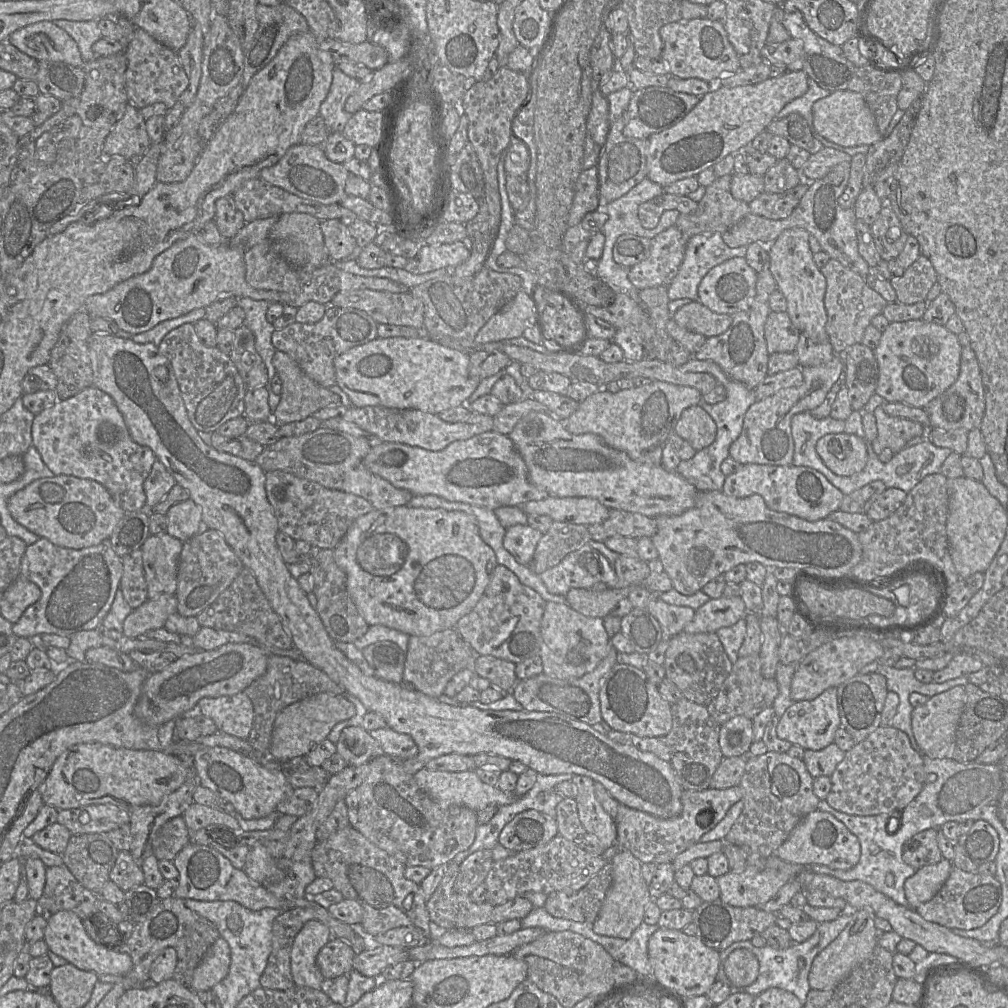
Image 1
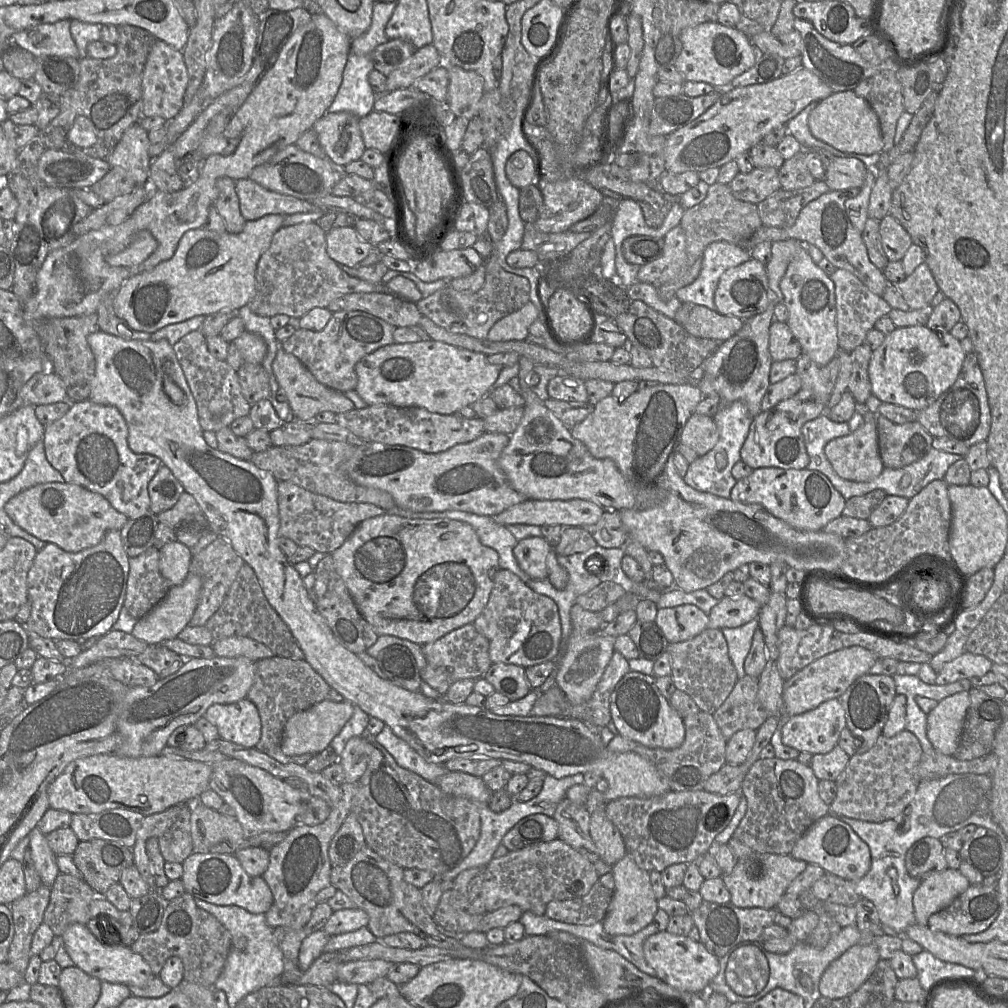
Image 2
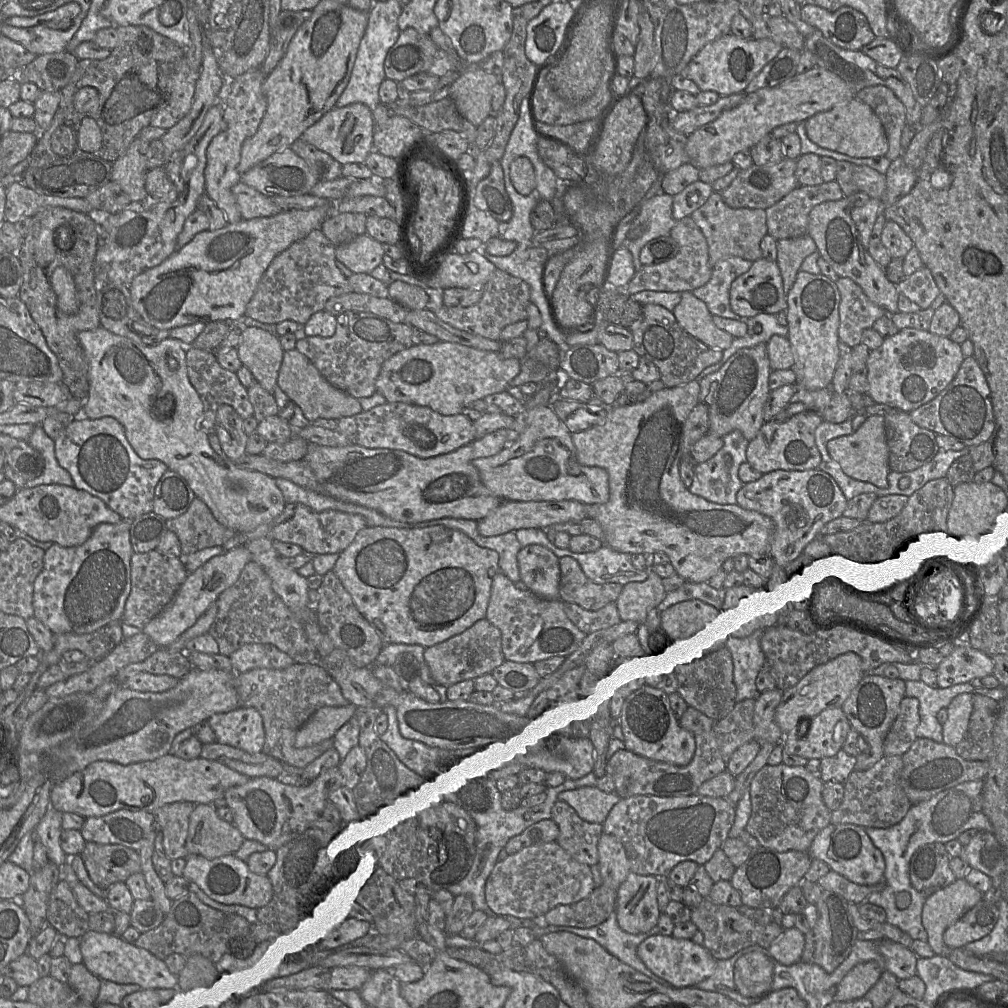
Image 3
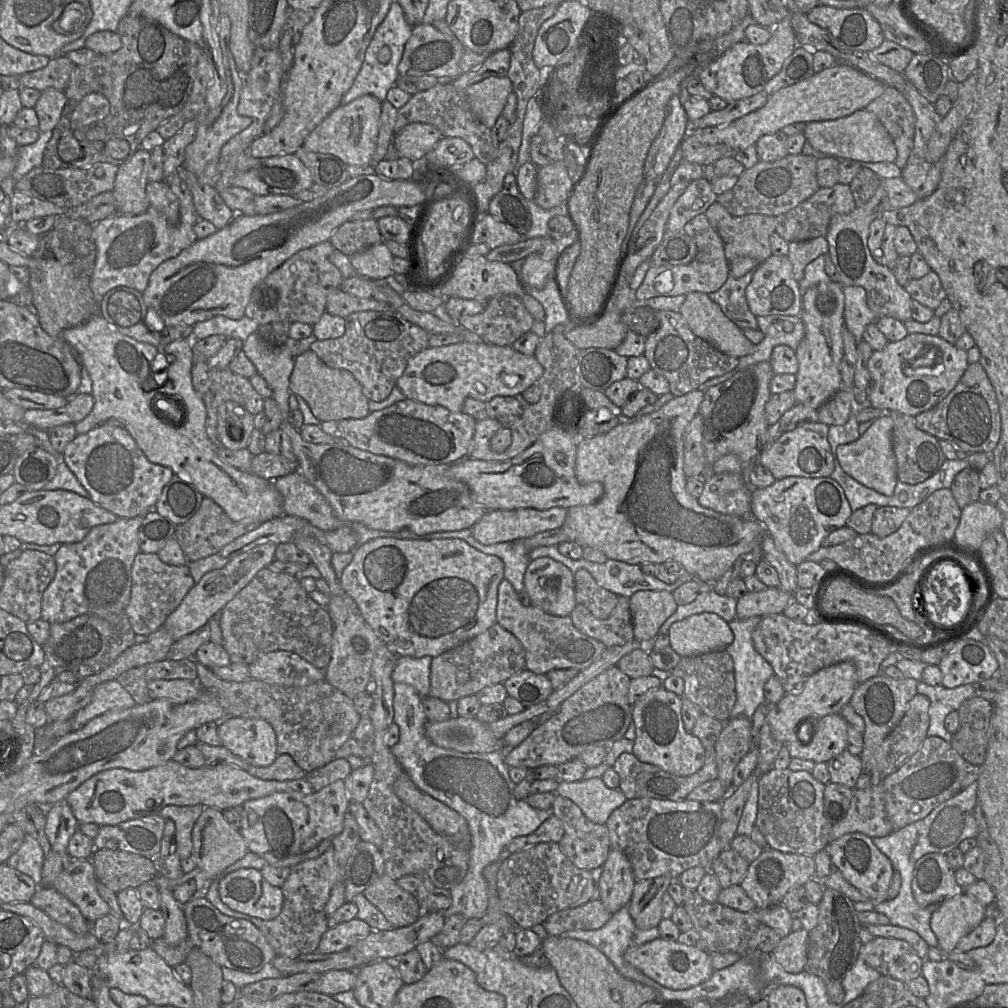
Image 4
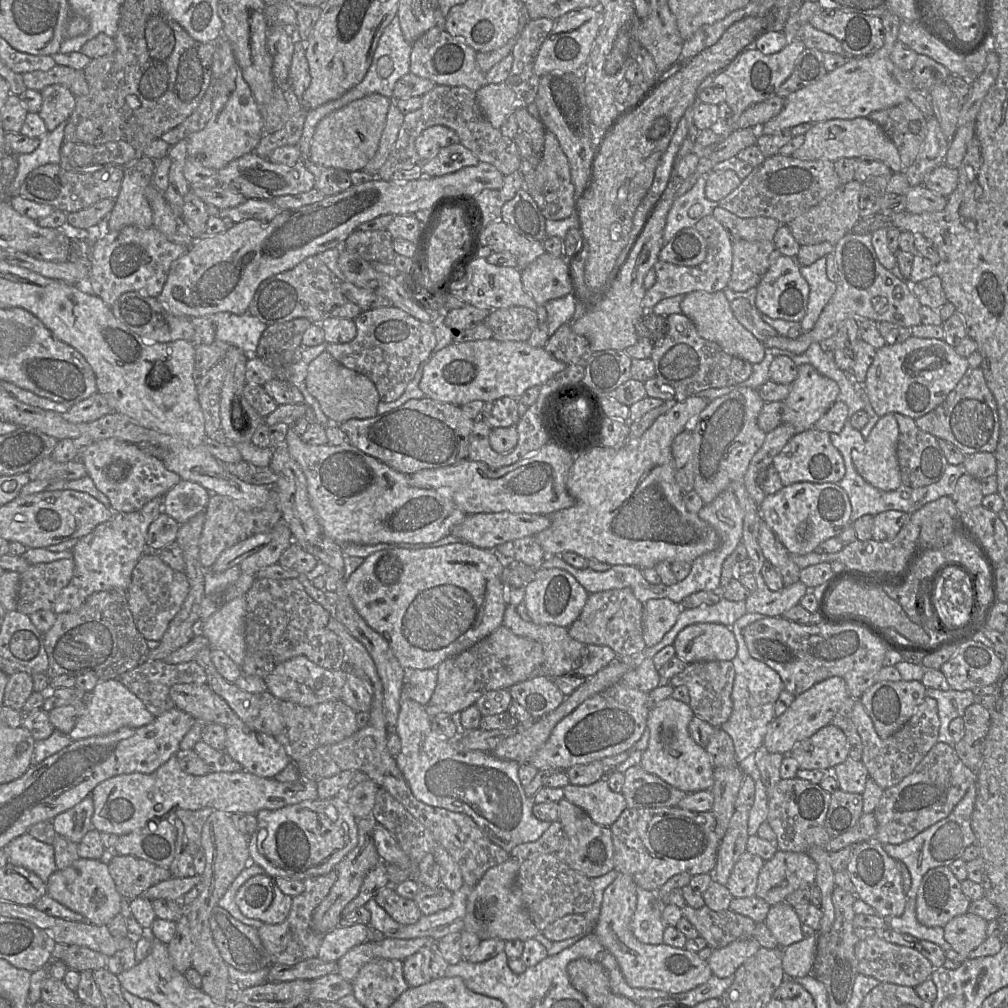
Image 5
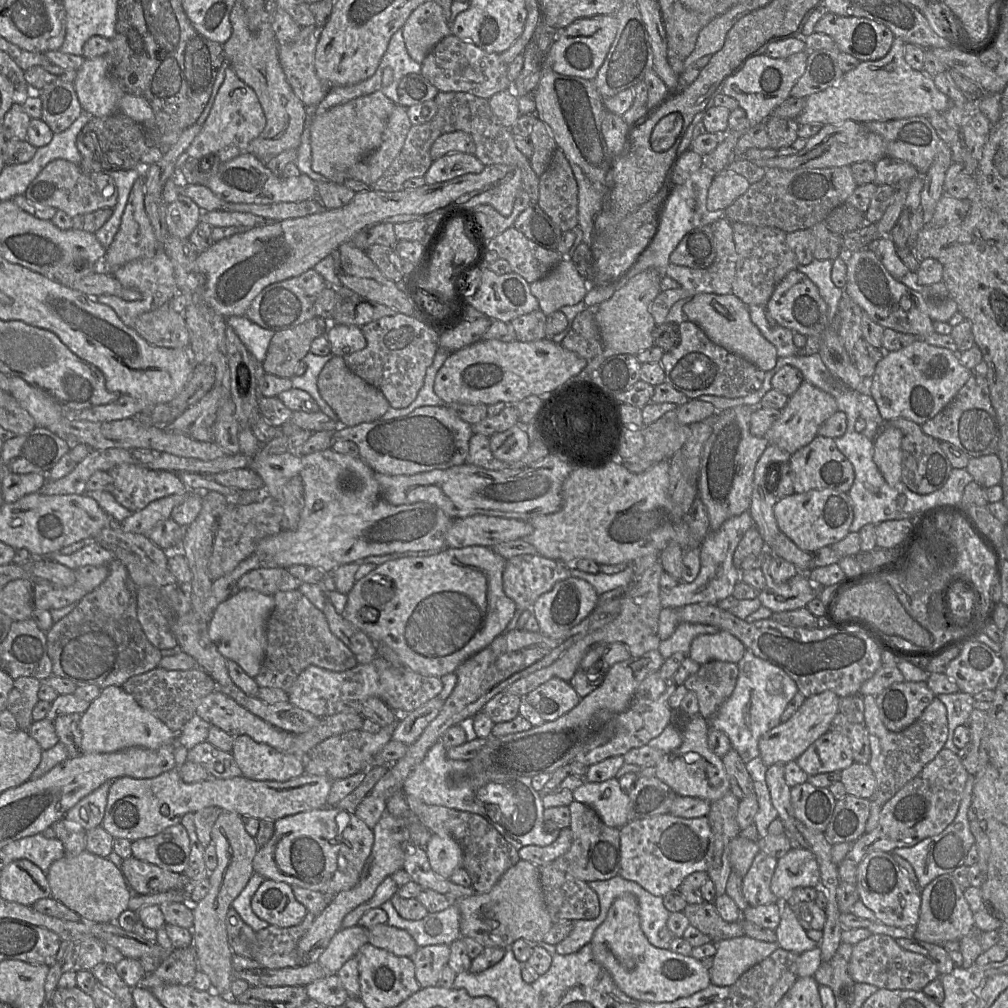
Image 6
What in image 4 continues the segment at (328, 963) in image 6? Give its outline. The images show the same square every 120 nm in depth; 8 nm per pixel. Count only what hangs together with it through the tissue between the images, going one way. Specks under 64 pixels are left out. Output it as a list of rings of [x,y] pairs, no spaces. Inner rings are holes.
[[[359,918],[328,928],[323,934],[316,952],[329,954],[347,950],[357,940],[366,937],[371,930],[371,927]]]

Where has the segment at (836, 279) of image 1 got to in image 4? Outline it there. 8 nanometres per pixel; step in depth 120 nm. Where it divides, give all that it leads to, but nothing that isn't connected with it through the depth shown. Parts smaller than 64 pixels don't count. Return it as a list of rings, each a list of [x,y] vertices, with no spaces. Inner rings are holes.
[[[842,286],[845,299],[844,327],[859,341],[870,323],[876,321],[876,315],[867,305],[866,291],[861,286]]]

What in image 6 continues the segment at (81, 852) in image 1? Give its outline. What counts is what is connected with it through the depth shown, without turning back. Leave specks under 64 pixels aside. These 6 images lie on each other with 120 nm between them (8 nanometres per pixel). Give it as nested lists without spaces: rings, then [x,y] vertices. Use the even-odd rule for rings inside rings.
[[[134,857],[123,860],[120,870],[128,886],[138,895],[152,895],[169,890],[181,890],[194,883],[183,873],[164,870]]]

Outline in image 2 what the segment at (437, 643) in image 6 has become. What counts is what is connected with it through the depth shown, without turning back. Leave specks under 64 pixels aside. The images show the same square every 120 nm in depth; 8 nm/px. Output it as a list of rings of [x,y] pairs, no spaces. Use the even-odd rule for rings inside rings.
[[[386,512],[382,515],[362,521],[349,538],[331,554],[336,570],[348,588],[357,608],[363,617],[371,624],[375,632],[378,635],[392,635],[407,639],[421,646],[432,643],[464,625],[473,623],[487,605],[493,588],[495,572],[500,569],[497,551],[483,545],[473,527],[468,523],[447,518],[411,519]]]

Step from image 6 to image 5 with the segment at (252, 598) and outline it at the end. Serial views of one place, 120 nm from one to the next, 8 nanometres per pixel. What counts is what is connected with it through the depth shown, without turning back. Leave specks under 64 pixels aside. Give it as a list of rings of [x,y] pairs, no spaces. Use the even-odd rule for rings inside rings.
[[[245,595],[223,604],[201,624],[201,634],[209,641],[211,649],[222,650],[240,668],[246,652]]]

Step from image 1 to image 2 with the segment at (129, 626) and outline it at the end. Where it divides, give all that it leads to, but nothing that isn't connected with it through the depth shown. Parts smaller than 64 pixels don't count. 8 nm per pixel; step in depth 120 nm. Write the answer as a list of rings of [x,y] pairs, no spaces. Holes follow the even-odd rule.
[[[188,573],[181,585],[171,587],[146,616],[136,621],[131,635],[149,646],[157,646],[166,640],[177,638],[190,623],[201,589],[201,578]]]

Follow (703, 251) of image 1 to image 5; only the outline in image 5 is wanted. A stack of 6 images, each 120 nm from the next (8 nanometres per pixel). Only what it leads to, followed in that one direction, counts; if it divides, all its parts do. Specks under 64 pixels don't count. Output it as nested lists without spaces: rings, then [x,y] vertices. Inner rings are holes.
[[[729,287],[723,290],[736,319],[758,340],[779,336],[777,331],[761,319],[761,312],[755,304],[757,289],[751,288],[745,292],[735,292]]]

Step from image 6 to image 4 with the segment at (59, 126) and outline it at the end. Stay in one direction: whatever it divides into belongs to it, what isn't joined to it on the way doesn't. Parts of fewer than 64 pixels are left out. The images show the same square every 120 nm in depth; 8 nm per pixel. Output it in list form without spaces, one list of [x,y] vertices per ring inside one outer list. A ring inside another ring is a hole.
[[[47,88],[41,92],[34,106],[38,118],[39,132],[52,131],[60,120],[66,103],[64,91]]]

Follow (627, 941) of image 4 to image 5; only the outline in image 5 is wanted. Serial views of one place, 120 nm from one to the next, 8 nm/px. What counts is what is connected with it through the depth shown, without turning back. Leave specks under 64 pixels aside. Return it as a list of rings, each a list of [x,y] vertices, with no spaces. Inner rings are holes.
[[[637,888],[637,907],[631,920],[631,930],[644,944],[663,943],[665,923],[662,918],[662,901],[656,892]]]

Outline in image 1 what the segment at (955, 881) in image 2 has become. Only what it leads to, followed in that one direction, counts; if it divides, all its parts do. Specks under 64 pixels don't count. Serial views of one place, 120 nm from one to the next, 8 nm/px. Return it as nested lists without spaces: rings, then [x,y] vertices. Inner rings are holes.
[[[949,860],[919,868],[914,875],[906,879],[904,891],[910,908],[916,909],[930,901],[948,879],[953,864]]]

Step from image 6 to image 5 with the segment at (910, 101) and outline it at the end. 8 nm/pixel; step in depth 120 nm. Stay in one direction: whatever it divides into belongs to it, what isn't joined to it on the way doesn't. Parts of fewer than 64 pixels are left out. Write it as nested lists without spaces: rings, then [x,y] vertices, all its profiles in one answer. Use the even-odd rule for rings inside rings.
[[[894,14],[880,17],[884,27],[884,46],[876,53],[859,58],[848,58],[847,62],[823,76],[819,81],[806,86],[785,100],[782,111],[761,125],[755,125],[757,138],[782,129],[791,129],[801,123],[818,123],[832,119],[854,119],[867,117],[874,111],[894,107],[908,99],[908,93],[917,89],[911,72],[899,69],[890,59],[891,51],[898,41],[900,19]]]

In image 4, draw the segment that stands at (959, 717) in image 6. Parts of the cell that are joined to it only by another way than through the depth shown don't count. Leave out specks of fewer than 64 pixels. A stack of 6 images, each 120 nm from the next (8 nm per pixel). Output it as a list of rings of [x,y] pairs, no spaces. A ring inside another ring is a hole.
[[[918,681],[917,693],[929,699],[929,727],[927,736],[940,737],[950,742],[952,735],[944,727],[946,716],[952,711],[958,711],[961,704],[974,696],[972,684],[965,684],[955,688],[945,688],[942,685],[931,686]]]

